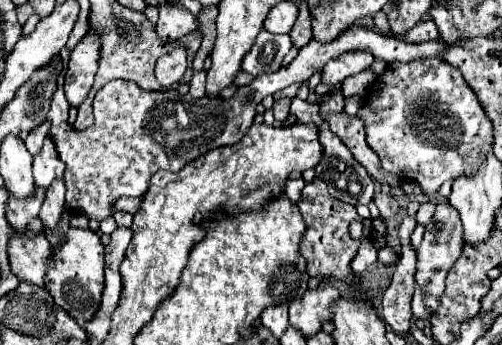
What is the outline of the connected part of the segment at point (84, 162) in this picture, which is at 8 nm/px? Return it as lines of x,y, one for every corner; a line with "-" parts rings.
351,27
351,31
343,31
343,35
339,35
335,43
327,43
327,47
311,39
305,47
299,49
299,55
287,67
281,67
271,75
255,77
249,85
239,87
231,99
195,99
189,93
181,95
177,89
145,91
131,81
115,79
101,87
101,91
95,95
95,123
83,131
75,131
69,127
69,103
63,89
59,87
53,95
47,119
51,121
49,135
53,137
59,157
65,163
63,179
67,185
69,209
73,213
85,213
89,219
103,221
111,215
111,205
117,197
141,197
147,191
149,179
153,173
157,173
157,169
179,171
189,161
205,155
211,149
239,143
253,123
255,107
267,95
273,95
293,83
305,83
315,71
321,71
327,61
339,57
341,53
357,49
371,51
373,57
387,63
409,63
417,57
437,57
443,51
443,43
405,43
401,39
373,33
365,27

